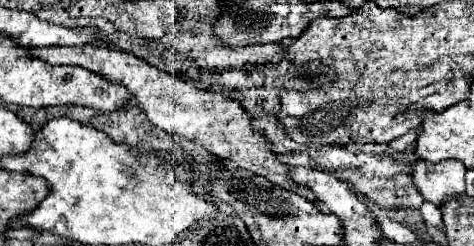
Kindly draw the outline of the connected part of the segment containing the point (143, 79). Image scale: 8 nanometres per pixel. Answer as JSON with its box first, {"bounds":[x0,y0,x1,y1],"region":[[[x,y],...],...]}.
{"bounds":[29,46,293,186],"region":[[[39,46],[29,50],[35,58],[41,58],[49,64],[73,64],[87,68],[105,80],[113,84],[123,84],[131,100],[143,114],[149,118],[149,122],[169,134],[179,134],[183,138],[189,138],[209,152],[213,152],[217,158],[231,160],[239,168],[245,168],[253,174],[259,174],[267,178],[269,182],[277,186],[291,186],[293,182],[287,178],[287,166],[275,160],[275,152],[269,150],[269,144],[265,142],[265,136],[257,132],[251,126],[251,116],[241,108],[241,104],[221,92],[211,92],[203,86],[195,86],[193,82],[181,80],[177,76],[171,76],[167,72],[161,72],[159,68],[147,64],[145,60],[113,50],[107,46]]]}

